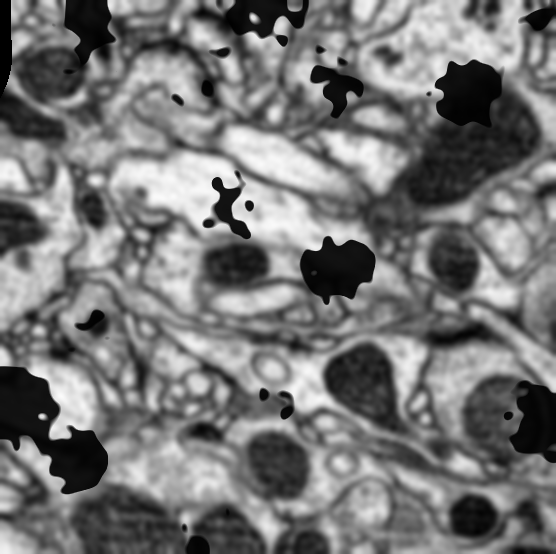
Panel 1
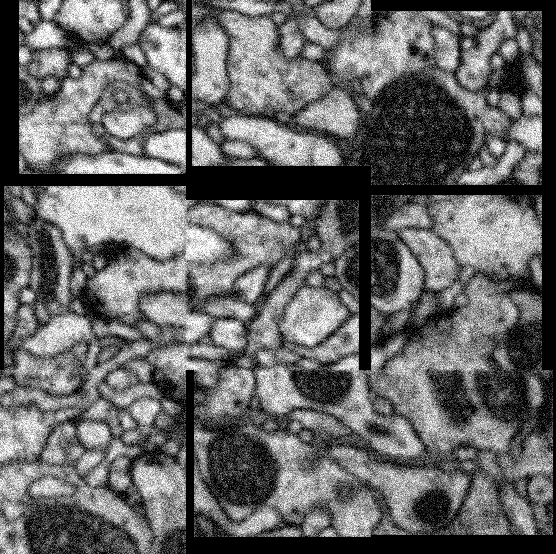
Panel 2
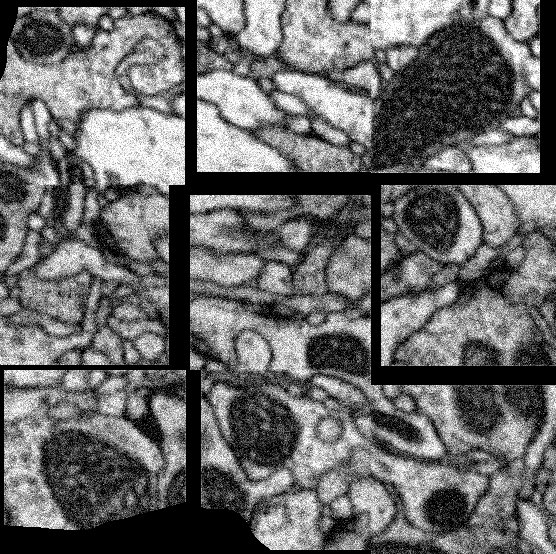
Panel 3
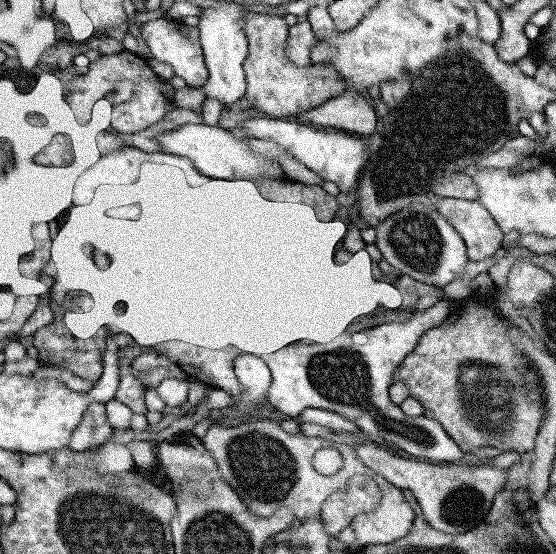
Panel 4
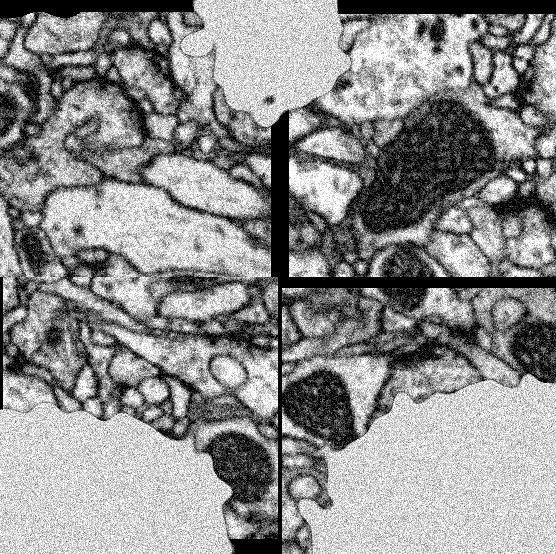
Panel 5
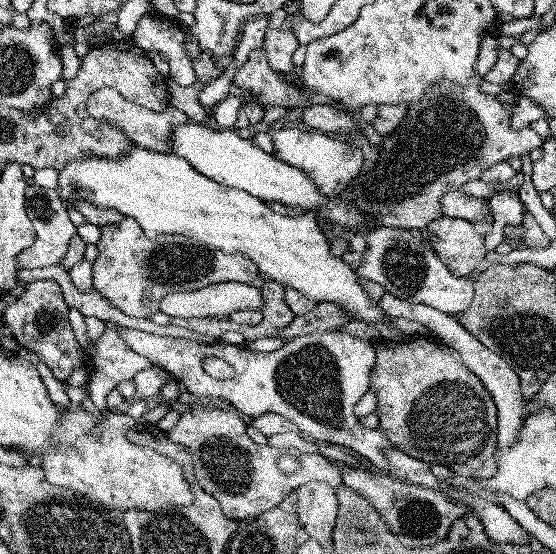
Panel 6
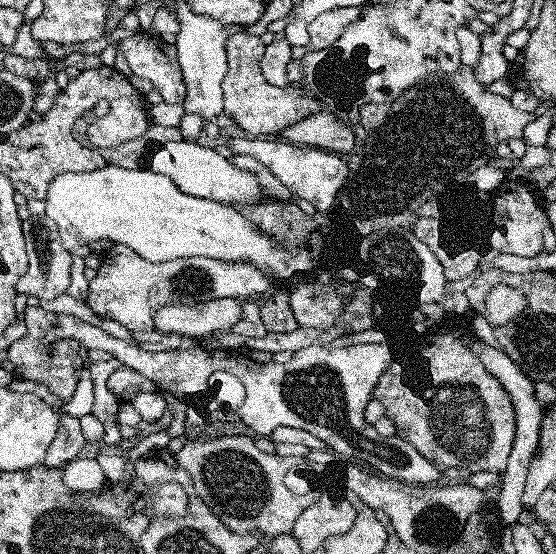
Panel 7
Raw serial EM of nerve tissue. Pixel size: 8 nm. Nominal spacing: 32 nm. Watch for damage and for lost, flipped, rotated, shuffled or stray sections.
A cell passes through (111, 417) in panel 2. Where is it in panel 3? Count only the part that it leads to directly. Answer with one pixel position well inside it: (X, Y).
(106, 341)

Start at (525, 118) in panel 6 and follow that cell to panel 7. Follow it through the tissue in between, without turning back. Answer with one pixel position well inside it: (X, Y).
(525, 101)

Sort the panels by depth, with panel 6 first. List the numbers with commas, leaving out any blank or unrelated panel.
6, 1, 5, 7, 4, 3, 2

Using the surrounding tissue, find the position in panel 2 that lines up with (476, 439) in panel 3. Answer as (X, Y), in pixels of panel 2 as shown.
(456, 436)

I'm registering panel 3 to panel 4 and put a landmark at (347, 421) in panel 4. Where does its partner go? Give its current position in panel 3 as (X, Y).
(353, 391)

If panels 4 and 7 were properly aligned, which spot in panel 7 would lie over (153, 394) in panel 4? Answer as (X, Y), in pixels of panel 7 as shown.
(127, 410)

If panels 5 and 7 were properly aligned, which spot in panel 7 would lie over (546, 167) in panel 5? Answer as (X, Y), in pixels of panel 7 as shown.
(536, 154)

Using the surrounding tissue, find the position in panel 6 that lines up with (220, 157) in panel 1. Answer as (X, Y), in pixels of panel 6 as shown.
(170, 157)

